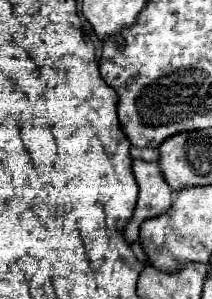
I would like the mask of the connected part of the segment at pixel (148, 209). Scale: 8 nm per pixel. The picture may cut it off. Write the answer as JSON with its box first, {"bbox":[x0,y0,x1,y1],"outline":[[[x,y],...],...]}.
{"bbox":[124,160,172,244],"outline":[[[134,160],[132,170],[134,170],[140,192],[138,192],[136,210],[124,228],[124,240],[128,244],[134,244],[138,240],[140,224],[146,218],[154,218],[154,216],[166,212],[168,206],[172,204],[172,188],[164,182],[156,162]]]}

